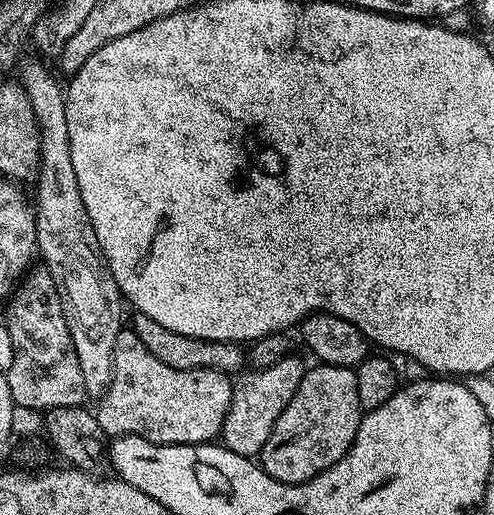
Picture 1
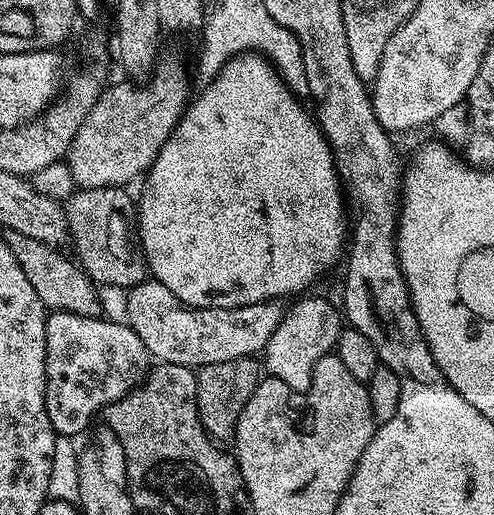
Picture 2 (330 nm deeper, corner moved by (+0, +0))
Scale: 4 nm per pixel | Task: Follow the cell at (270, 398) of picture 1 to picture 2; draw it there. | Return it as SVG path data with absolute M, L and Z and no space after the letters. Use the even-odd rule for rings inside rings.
M312 295L297 299L293 303L297 304L285 311L278 330L270 334L270 342L262 353L262 364L267 375L286 382L292 392L308 390L314 378L314 366L318 366L321 358L335 349L342 331L341 309L337 305L335 308L330 301L323 300L320 296Z

